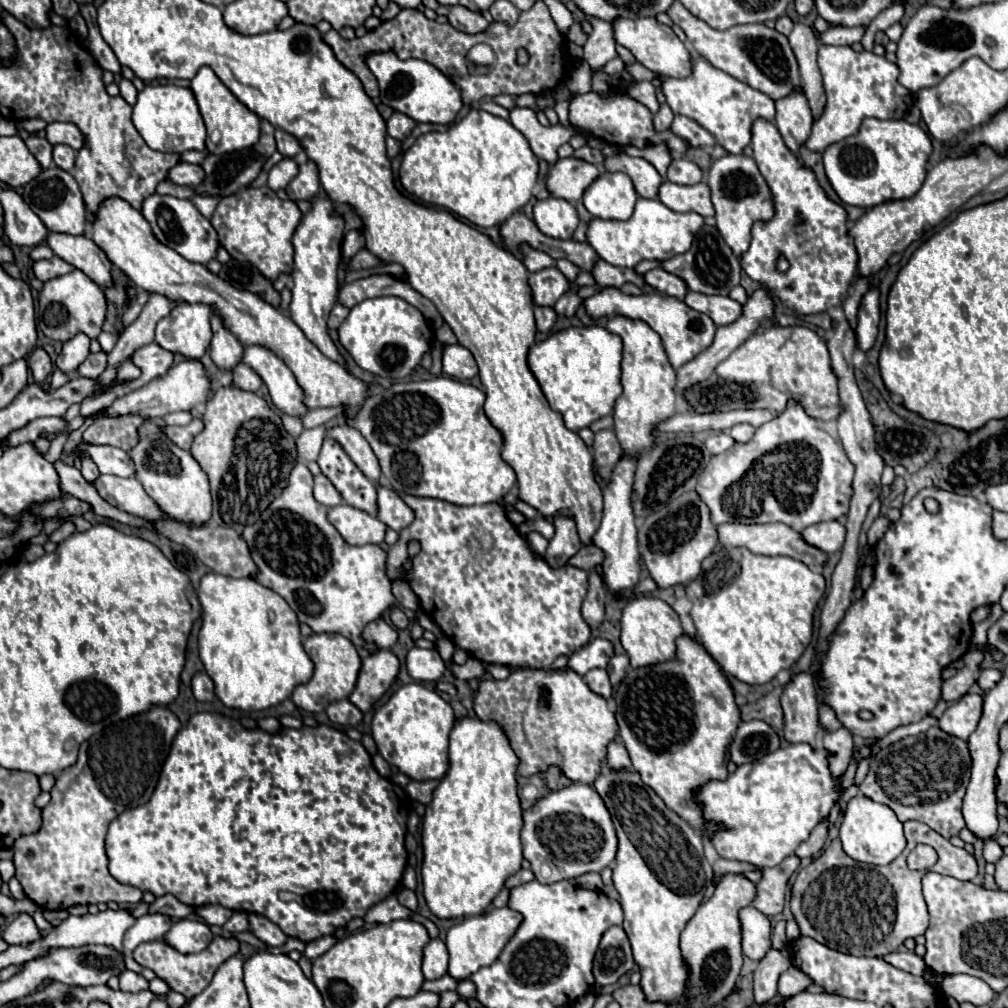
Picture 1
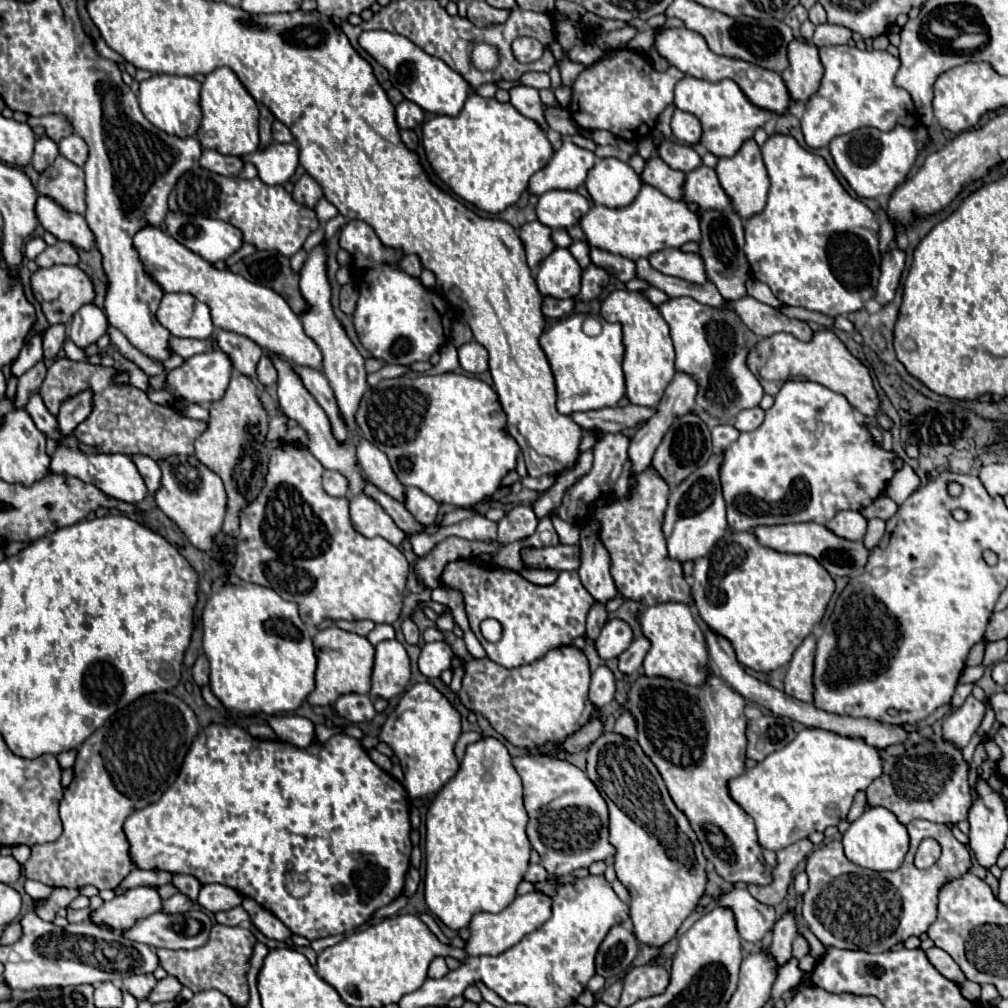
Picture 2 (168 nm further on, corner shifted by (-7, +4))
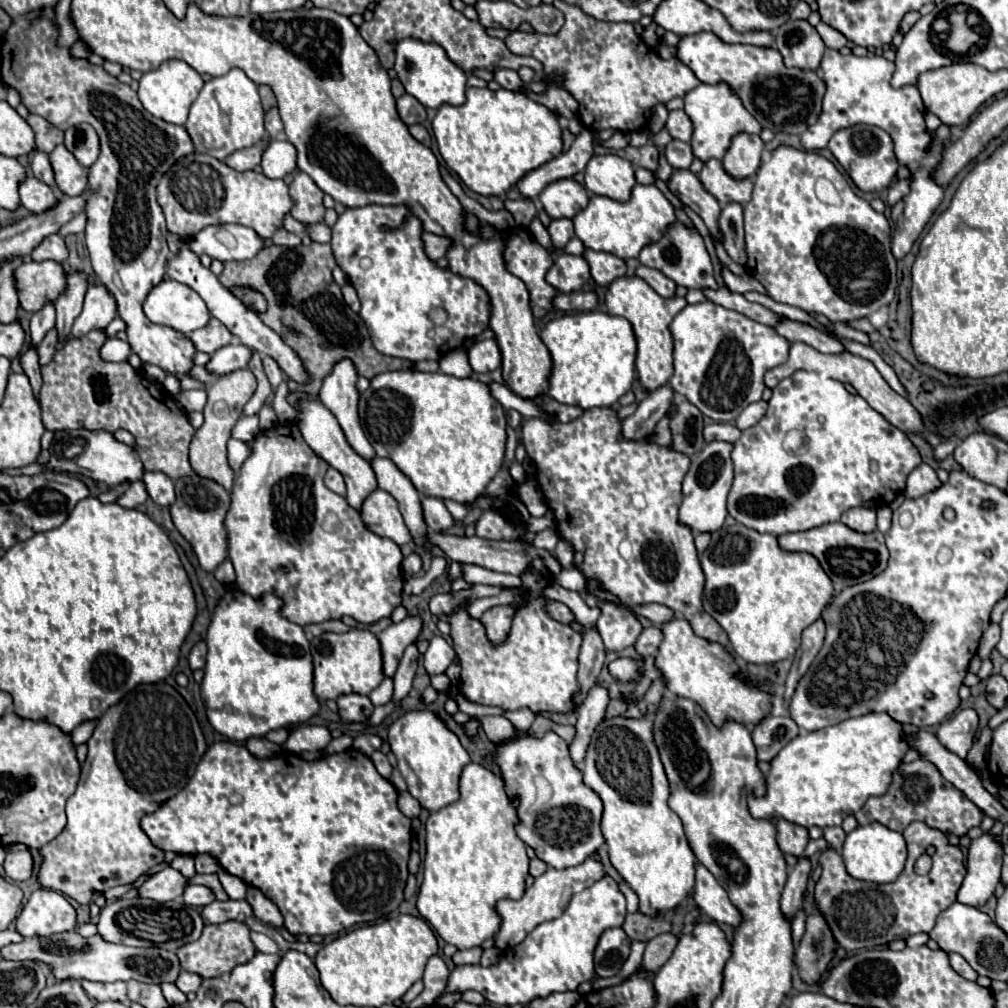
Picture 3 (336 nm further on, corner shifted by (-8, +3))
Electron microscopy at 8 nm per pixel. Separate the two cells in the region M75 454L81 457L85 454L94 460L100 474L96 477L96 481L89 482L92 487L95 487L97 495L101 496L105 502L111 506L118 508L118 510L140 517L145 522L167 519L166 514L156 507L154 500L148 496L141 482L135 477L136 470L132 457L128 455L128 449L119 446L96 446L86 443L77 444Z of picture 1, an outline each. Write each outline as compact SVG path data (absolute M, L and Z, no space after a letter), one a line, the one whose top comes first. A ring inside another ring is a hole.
M86 443L77 444L75 454L81 457L85 454L94 460L100 474L115 474L116 476L135 477L136 470L128 449L119 446L96 446Z
M99 474L96 481L89 482L97 495L118 510L140 517L145 522L167 519L166 514L156 507L141 482L136 477Z

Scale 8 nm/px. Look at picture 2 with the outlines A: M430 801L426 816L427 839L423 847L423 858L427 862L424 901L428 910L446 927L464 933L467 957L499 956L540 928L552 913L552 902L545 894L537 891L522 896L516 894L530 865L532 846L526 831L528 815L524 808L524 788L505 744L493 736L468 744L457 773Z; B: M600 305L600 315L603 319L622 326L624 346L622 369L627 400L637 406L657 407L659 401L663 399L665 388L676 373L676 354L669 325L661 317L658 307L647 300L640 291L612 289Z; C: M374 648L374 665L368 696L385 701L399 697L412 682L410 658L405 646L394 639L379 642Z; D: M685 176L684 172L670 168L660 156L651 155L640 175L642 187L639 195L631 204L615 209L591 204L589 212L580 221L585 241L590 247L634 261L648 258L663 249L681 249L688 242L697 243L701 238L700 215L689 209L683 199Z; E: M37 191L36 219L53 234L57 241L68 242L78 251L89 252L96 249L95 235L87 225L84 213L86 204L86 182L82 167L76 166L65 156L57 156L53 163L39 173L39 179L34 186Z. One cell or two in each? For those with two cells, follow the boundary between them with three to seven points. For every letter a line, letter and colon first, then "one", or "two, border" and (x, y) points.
A: two, border (516, 894), (503, 909), (496, 913), (488, 911), (476, 913), (468, 921), (464, 933)
B: one
C: one
D: two, border (642, 183), (648, 183), (656, 187), (669, 197), (683, 200)
E: two, border (38, 195), (47, 195), (67, 210), (83, 216)

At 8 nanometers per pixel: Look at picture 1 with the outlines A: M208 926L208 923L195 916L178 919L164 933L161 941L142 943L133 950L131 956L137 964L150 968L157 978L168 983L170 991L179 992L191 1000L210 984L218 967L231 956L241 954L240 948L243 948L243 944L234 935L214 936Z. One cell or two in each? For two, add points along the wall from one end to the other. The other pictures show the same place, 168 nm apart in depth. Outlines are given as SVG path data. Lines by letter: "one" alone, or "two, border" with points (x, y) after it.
A: two, border (213, 935), (204, 949), (193, 953), (182, 953), (161, 941)

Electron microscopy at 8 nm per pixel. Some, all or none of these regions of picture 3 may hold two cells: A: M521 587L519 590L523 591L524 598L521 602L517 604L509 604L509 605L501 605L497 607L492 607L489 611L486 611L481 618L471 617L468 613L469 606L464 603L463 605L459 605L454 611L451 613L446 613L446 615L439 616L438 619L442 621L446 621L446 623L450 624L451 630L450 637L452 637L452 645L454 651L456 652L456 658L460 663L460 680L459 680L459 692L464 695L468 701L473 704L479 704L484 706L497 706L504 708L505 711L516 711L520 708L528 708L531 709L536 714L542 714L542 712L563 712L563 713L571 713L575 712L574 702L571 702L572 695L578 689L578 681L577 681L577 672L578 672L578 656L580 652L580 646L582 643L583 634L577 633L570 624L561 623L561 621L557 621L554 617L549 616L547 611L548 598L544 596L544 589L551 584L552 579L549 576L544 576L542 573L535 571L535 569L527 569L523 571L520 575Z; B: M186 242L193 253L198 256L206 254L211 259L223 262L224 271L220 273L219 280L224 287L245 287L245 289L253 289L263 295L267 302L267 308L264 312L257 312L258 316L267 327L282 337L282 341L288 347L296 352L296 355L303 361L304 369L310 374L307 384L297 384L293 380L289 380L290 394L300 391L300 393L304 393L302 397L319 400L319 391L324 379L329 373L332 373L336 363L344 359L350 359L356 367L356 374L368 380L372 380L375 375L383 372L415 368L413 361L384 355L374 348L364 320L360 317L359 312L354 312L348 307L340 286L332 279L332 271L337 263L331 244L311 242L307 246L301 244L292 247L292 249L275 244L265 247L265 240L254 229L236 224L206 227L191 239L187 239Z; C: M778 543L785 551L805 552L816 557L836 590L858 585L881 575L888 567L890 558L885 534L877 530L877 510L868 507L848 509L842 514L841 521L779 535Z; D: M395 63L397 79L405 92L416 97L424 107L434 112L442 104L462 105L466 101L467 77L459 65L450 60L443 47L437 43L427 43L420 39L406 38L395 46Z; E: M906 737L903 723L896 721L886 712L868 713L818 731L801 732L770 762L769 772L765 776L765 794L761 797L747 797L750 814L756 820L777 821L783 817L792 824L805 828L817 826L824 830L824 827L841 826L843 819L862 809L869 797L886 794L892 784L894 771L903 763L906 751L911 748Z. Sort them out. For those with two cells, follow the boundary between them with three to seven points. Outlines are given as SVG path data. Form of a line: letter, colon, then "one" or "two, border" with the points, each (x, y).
A: two, border (513, 604), (507, 634), (505, 639), (498, 643), (494, 643), (486, 636), (481, 618)
B: two, border (265, 247), (252, 258), (226, 260), (223, 262)
C: two, border (840, 522), (860, 532), (876, 530)
D: one
E: one

